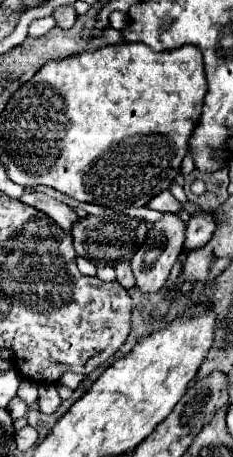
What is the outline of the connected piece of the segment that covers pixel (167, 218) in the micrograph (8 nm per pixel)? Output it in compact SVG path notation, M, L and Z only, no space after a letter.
M163 213L163 217L159 221L149 223L147 239L131 259L131 267L135 273L135 285L141 291L145 291L145 293L147 291L159 291L165 285L169 271L179 257L183 241L185 241L185 223L181 221L181 217L177 213Z

